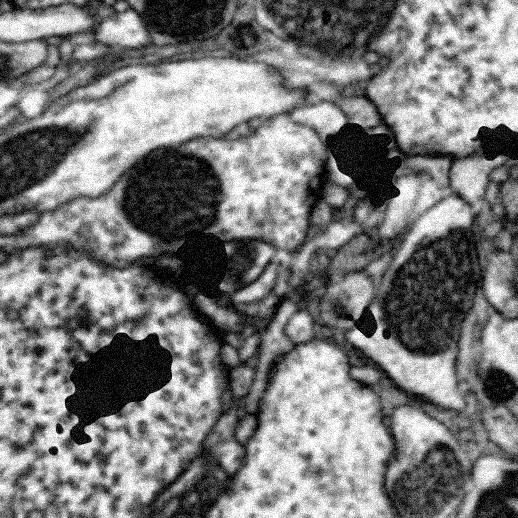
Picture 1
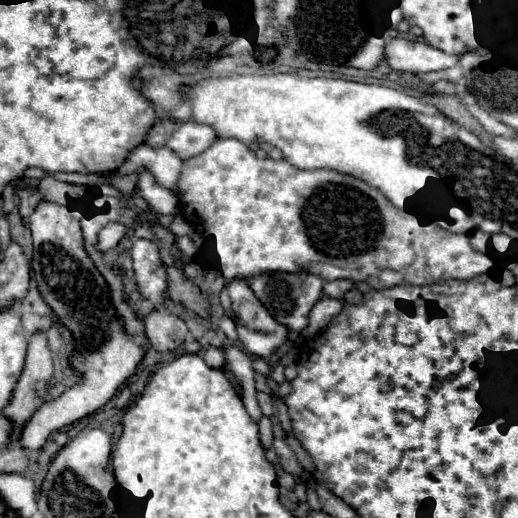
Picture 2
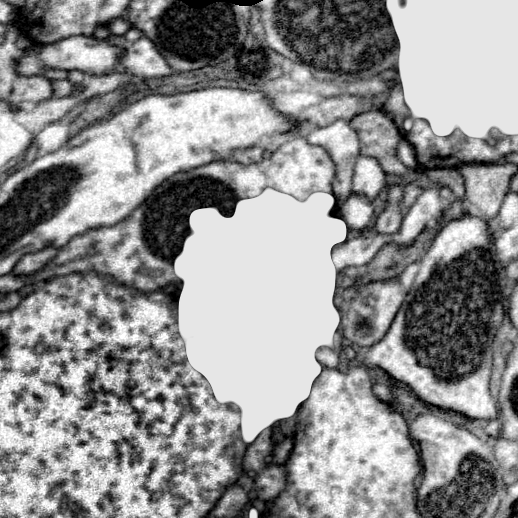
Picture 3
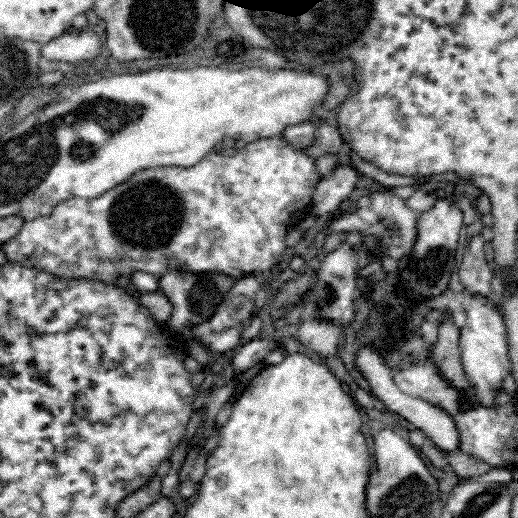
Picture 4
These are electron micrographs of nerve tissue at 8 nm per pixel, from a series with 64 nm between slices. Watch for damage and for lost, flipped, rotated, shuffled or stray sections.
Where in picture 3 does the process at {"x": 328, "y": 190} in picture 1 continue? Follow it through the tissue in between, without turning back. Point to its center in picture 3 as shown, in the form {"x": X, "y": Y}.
{"x": 356, "y": 213}

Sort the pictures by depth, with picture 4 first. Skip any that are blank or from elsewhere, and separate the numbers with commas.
4, 2, 1, 3

